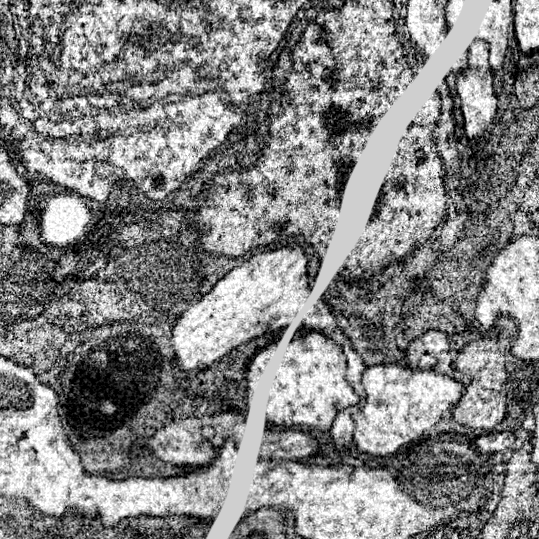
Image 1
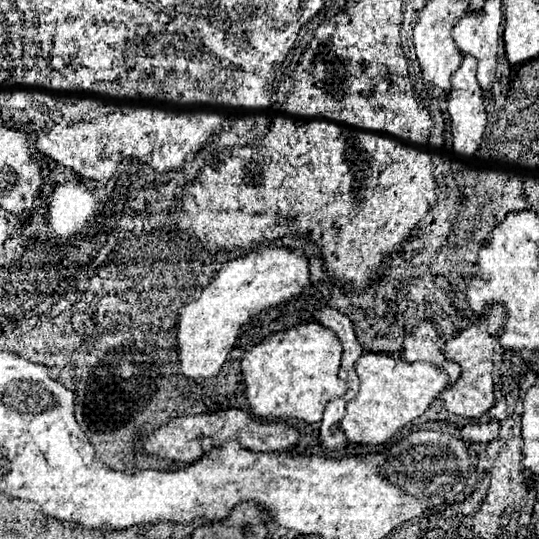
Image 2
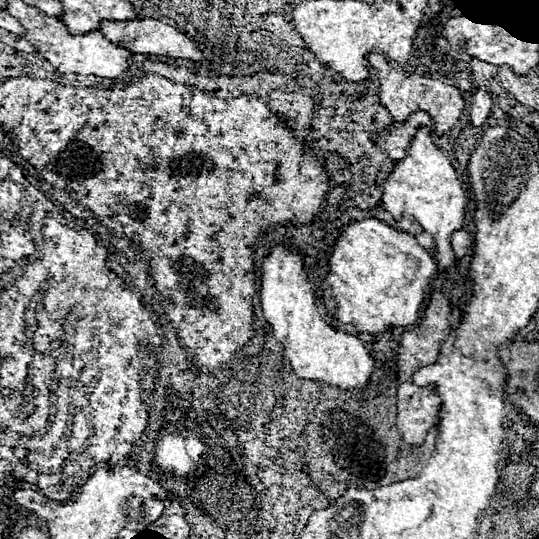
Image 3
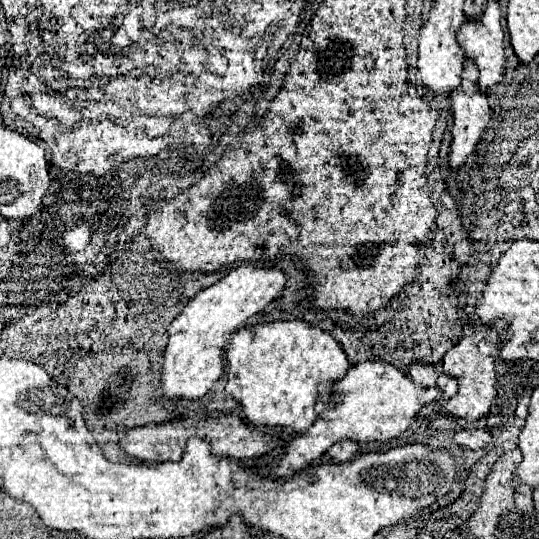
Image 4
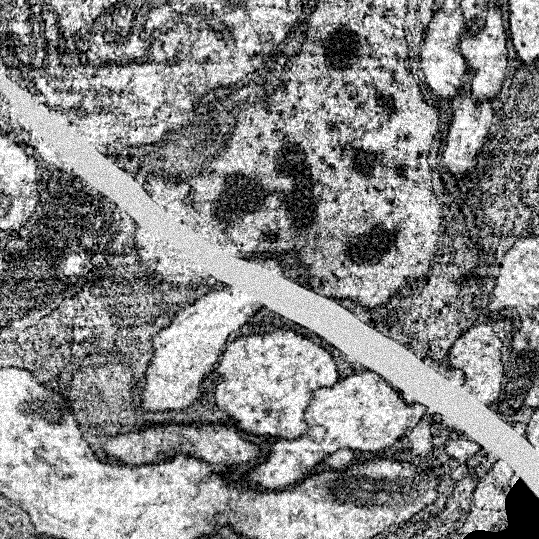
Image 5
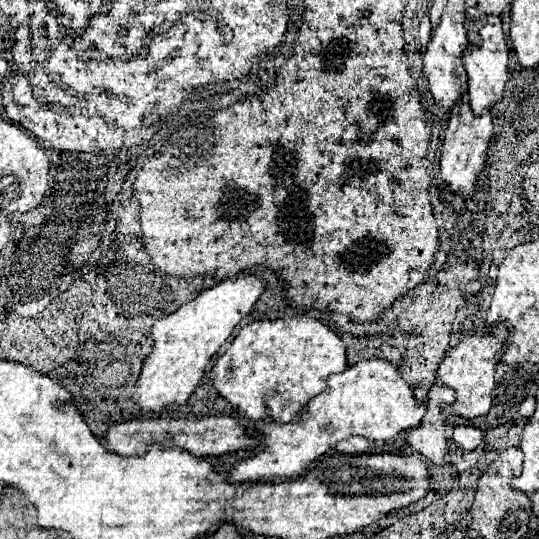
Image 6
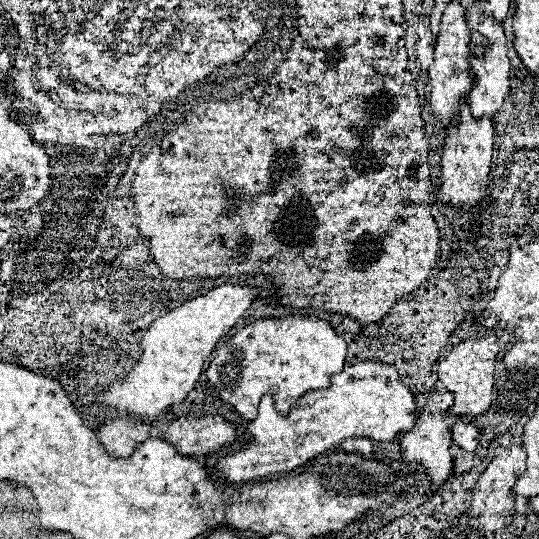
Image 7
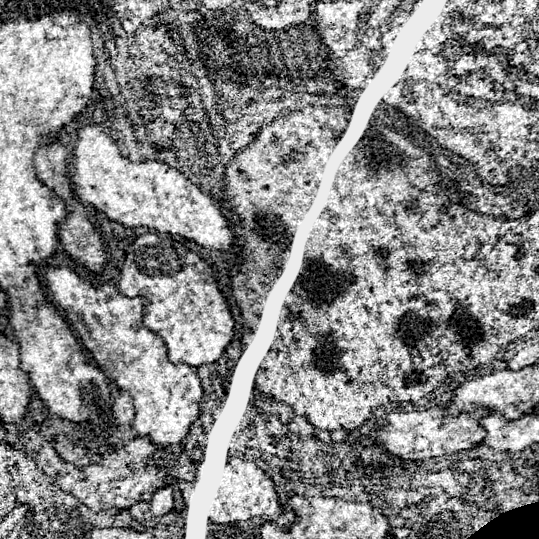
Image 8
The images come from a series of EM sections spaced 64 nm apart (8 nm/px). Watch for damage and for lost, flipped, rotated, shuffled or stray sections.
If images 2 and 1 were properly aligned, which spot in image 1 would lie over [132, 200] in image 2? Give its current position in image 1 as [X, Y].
[129, 214]

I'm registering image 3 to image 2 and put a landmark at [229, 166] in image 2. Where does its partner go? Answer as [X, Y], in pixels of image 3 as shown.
[177, 290]

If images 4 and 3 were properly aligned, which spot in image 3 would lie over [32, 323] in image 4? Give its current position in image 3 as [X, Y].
[268, 513]

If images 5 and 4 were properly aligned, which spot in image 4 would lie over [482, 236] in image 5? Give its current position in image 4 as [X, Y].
[478, 241]

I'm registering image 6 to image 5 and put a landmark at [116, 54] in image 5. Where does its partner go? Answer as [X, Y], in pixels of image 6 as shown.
[113, 58]

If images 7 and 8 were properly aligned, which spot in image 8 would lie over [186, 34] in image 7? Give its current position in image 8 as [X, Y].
[476, 122]

